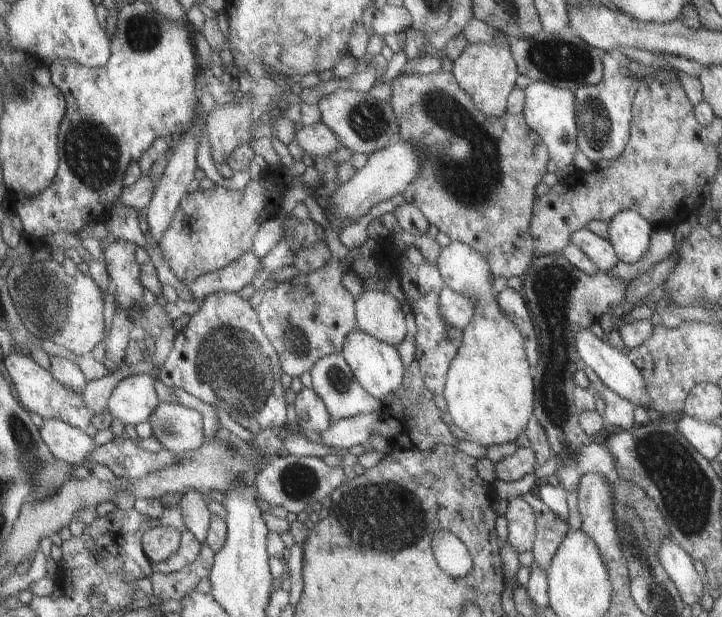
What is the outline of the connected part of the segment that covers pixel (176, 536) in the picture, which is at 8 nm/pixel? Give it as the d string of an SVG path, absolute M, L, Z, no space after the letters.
M164 525L150 528L143 538L143 546L150 562L164 562L176 554L180 550L184 531Z

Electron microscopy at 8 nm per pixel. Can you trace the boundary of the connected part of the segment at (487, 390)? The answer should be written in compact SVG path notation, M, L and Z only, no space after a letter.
M453 241L450 245L442 248L437 259L437 265L443 274L445 286L470 296L474 300L474 314L472 322L466 328L463 349L460 350L456 360L452 363L448 382L443 396L447 401L448 411L453 421L468 436L472 442L478 442L482 446L500 446L506 442L512 442L518 438L518 434L524 432L526 424L530 424L531 417L534 416L534 388L532 386L532 376L528 368L528 358L524 350L524 337L520 330L508 320L496 302L496 294L493 293L494 276L488 260L484 254L478 254L472 250L470 244L462 241Z

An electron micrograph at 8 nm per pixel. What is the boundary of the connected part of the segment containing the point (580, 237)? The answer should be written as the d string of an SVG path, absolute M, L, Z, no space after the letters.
M586 227L572 233L570 244L573 244L580 252L583 252L584 256L592 264L596 264L597 268L600 268L600 271L606 273L618 264L619 258L610 241L600 238L600 236L590 232Z

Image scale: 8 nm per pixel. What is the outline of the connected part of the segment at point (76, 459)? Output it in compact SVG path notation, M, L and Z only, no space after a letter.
M45 419L40 434L56 458L77 467L86 466L90 462L88 456L98 447L84 429L60 419Z

